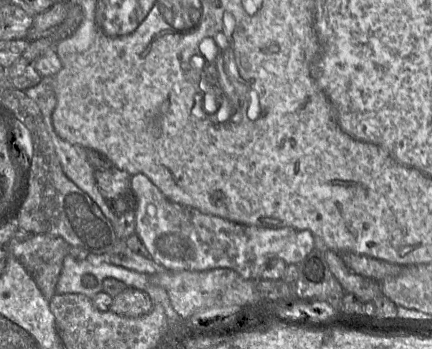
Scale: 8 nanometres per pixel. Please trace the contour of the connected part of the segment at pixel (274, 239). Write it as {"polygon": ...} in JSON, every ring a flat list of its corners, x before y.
{"polygon":[[142,173,131,176,130,190,134,193,138,202,135,209,135,234,144,243,151,258,163,265,168,271,204,271,215,268,229,268,239,273,244,279,261,280,260,275,265,268,265,264,271,259,280,258,287,265,298,264,317,247,317,240,309,230,245,225,174,203]]}

